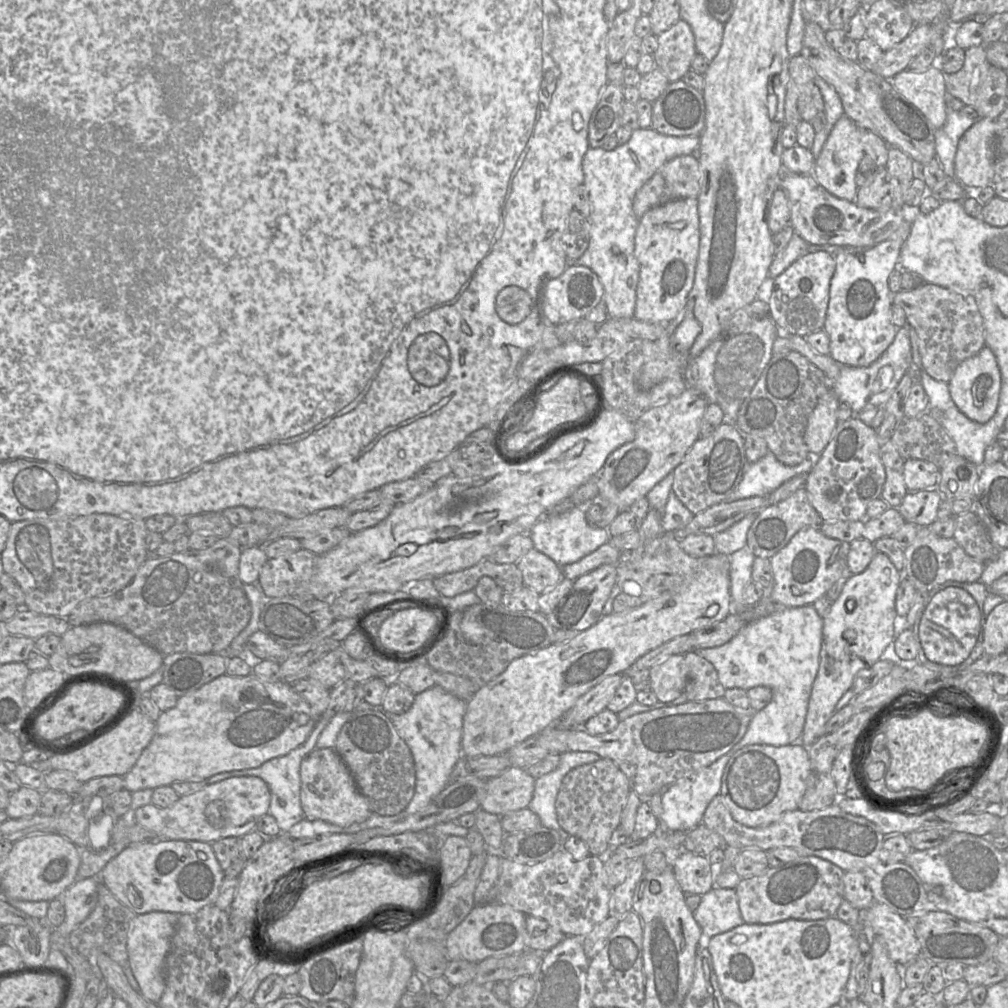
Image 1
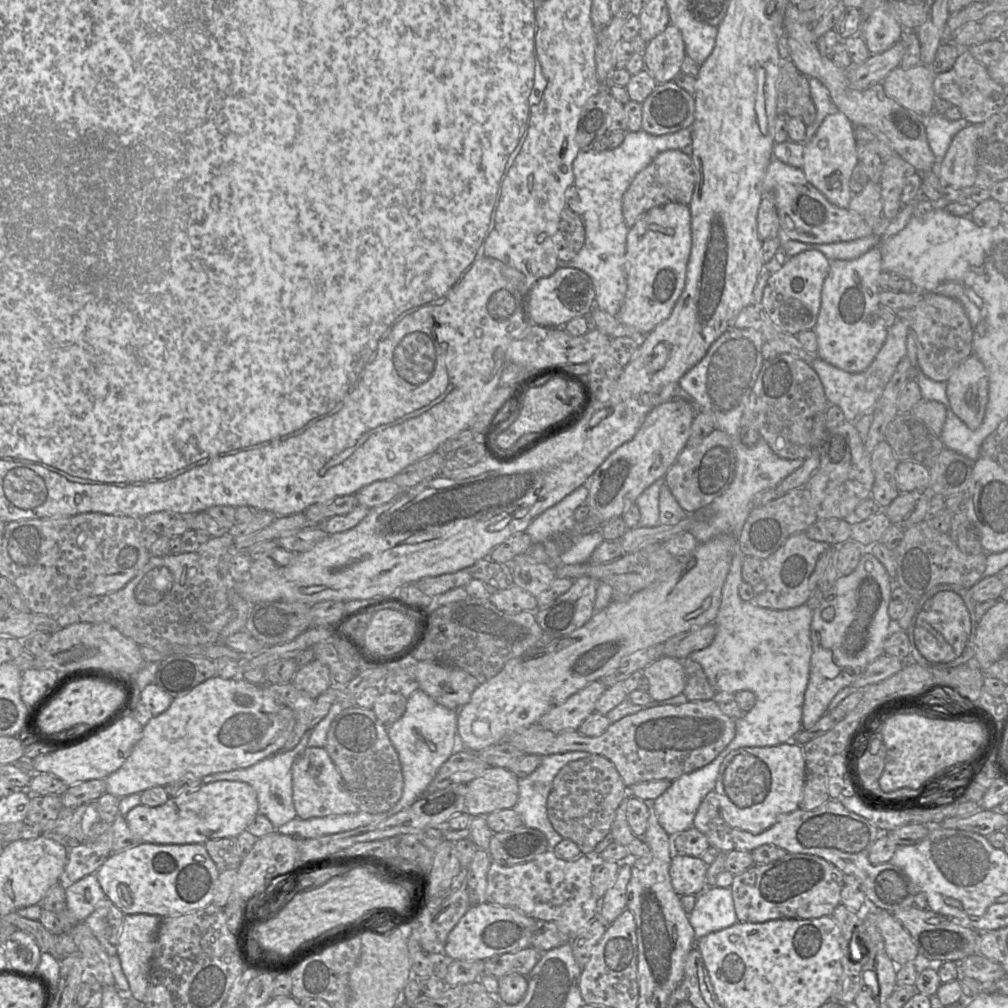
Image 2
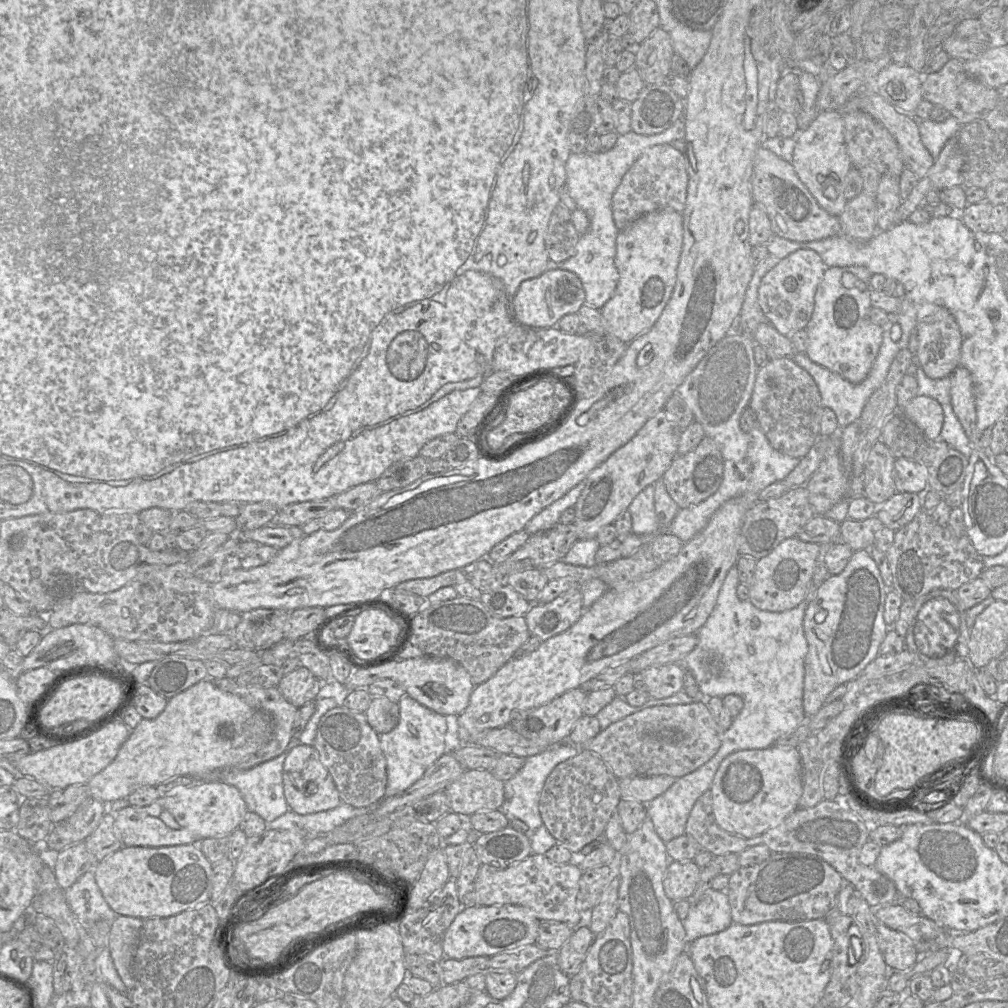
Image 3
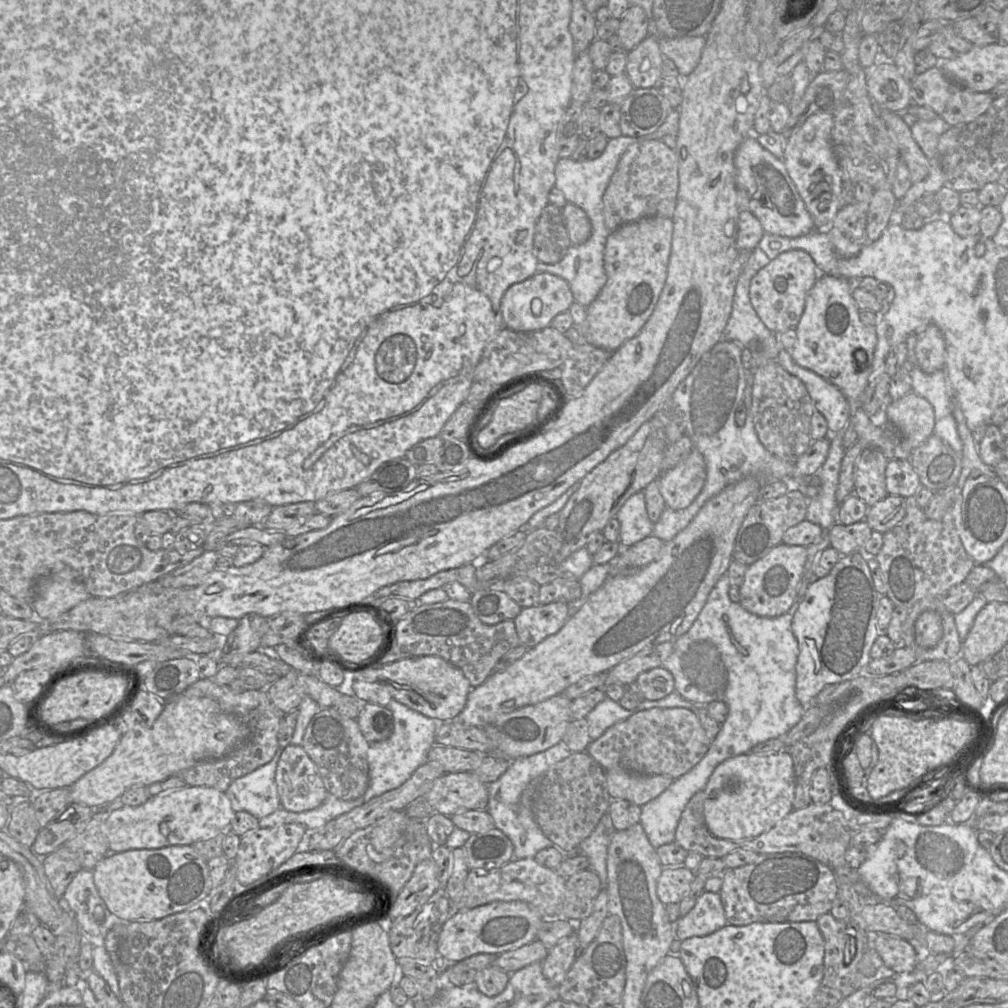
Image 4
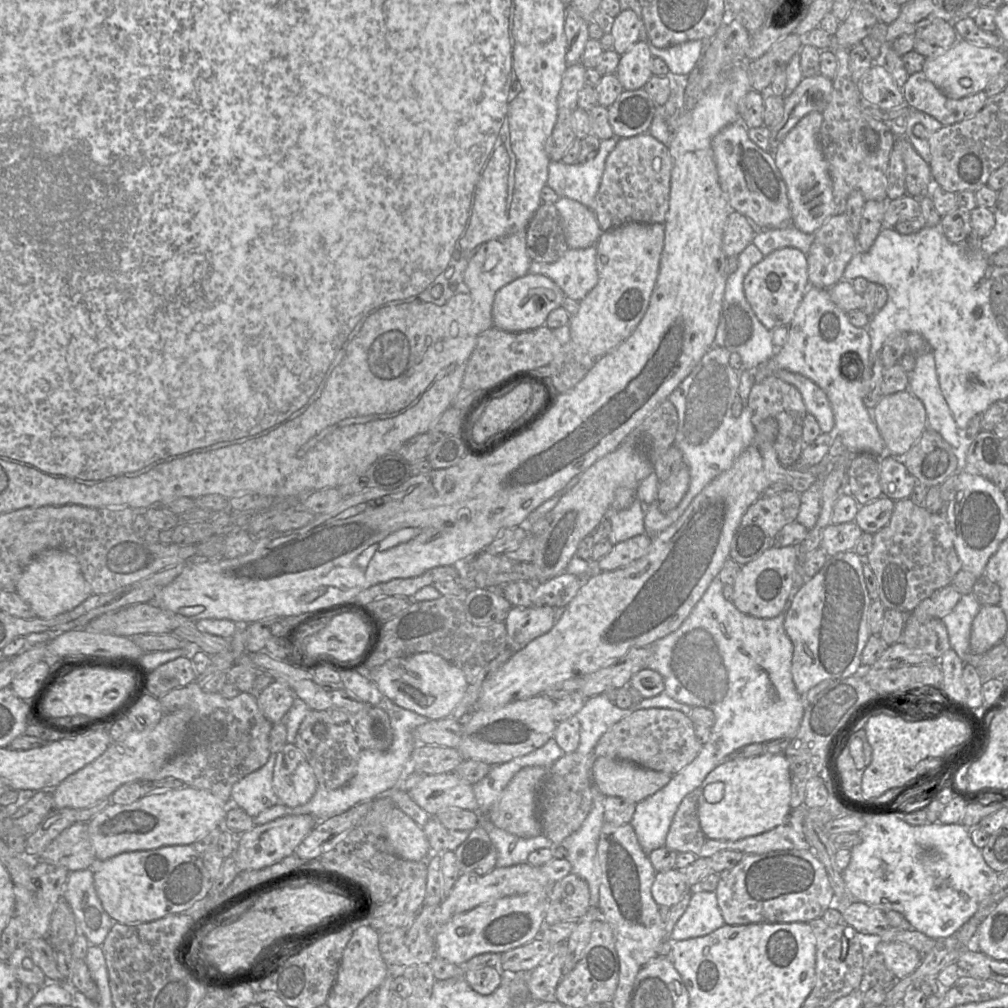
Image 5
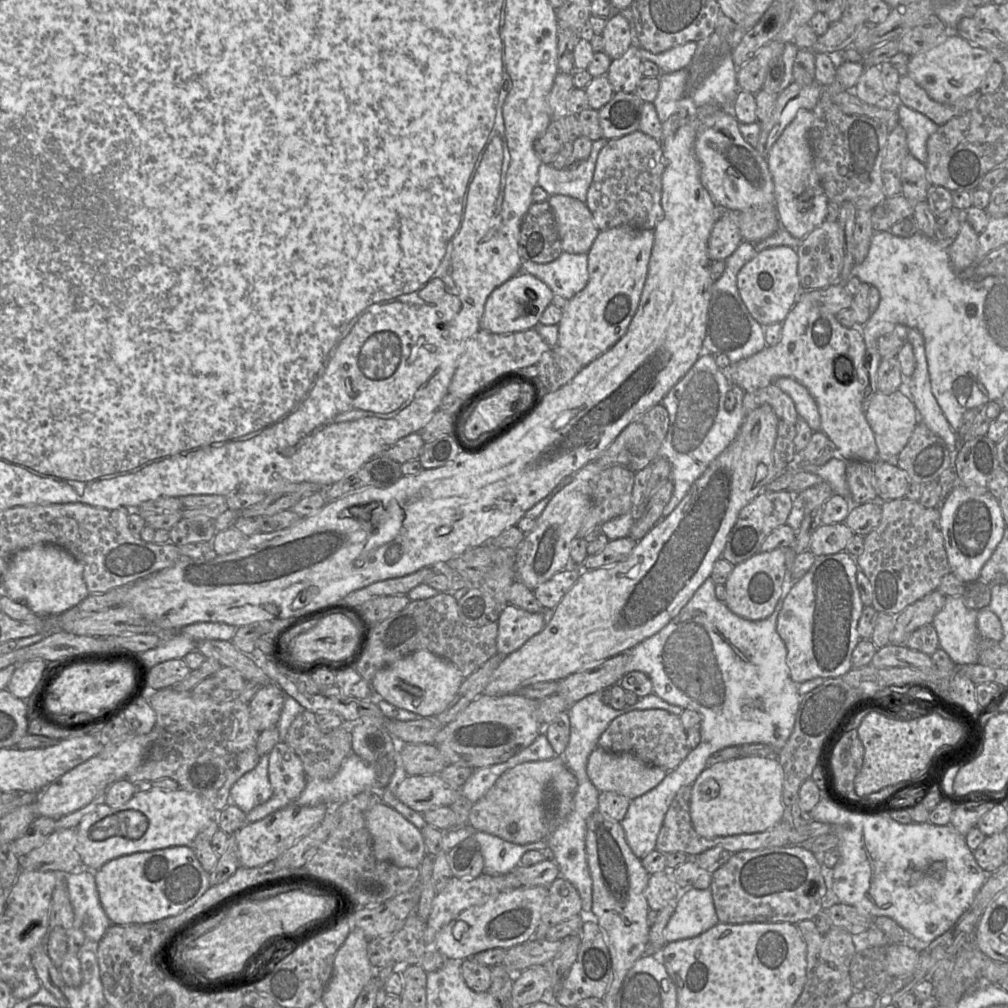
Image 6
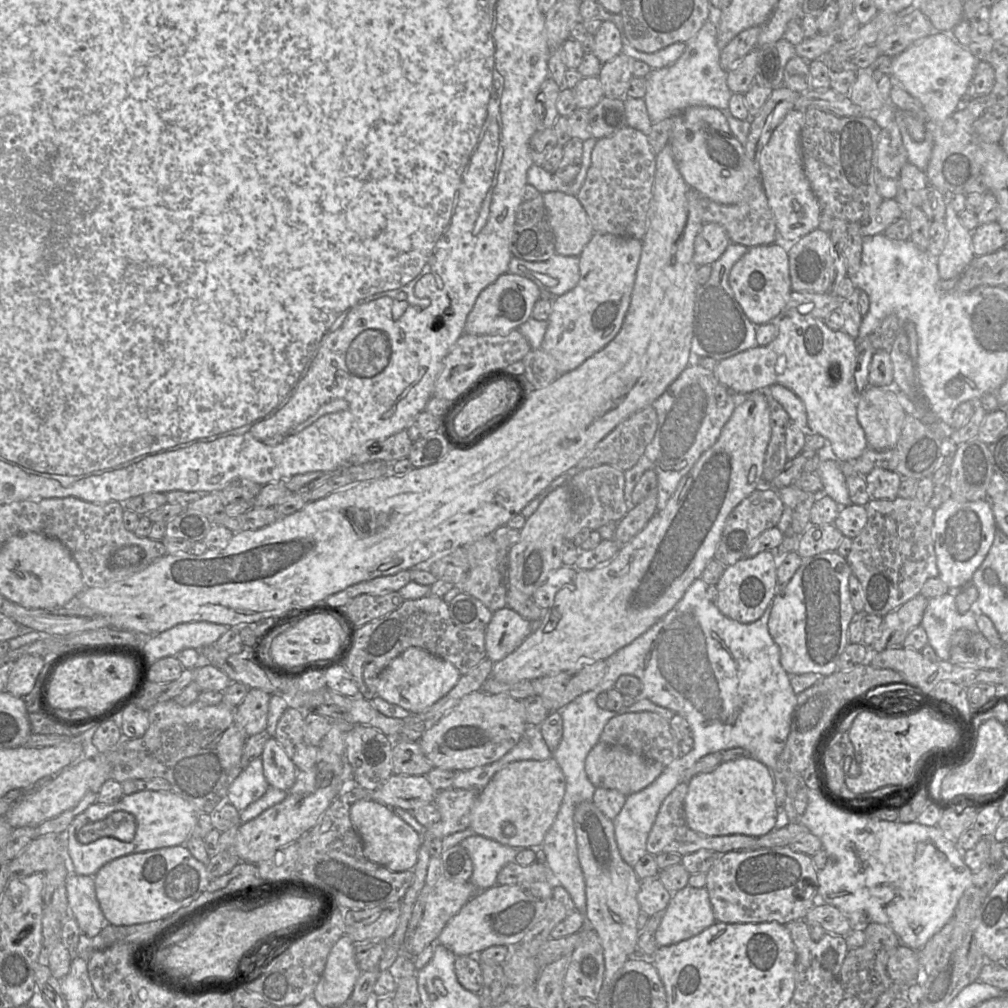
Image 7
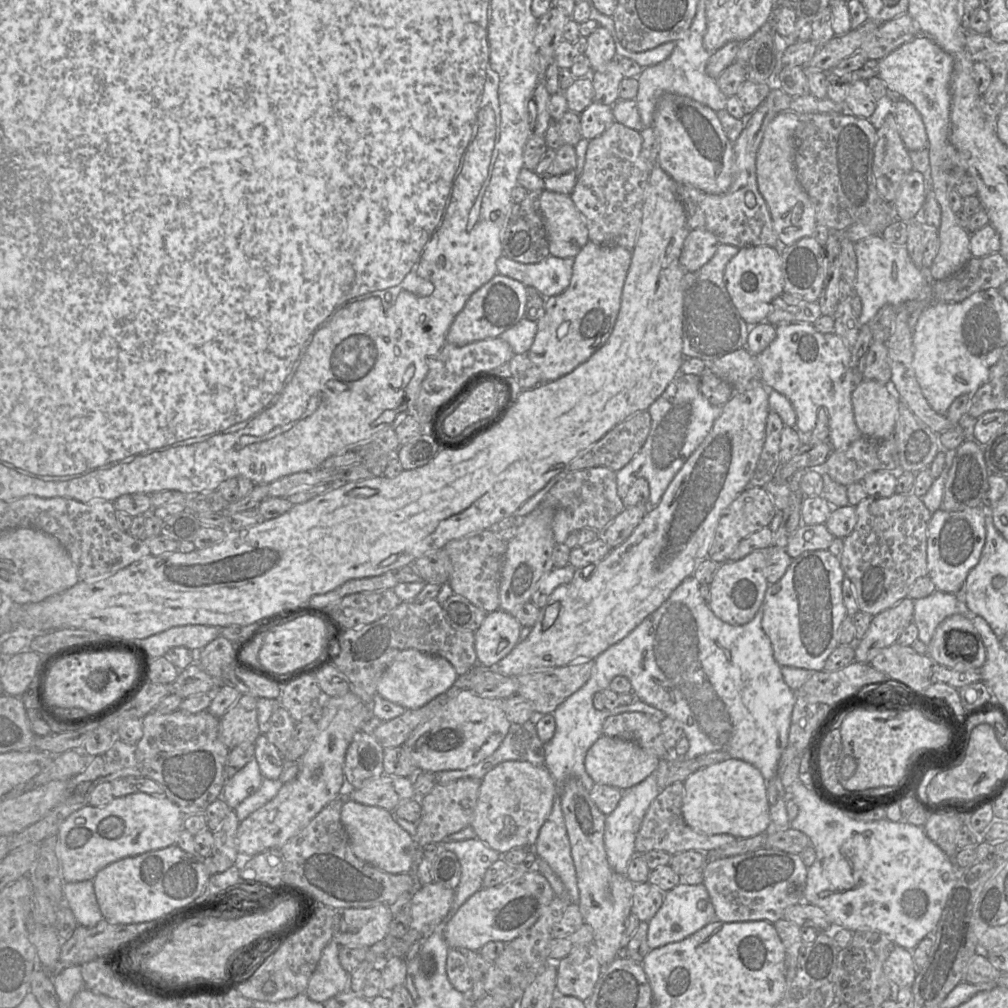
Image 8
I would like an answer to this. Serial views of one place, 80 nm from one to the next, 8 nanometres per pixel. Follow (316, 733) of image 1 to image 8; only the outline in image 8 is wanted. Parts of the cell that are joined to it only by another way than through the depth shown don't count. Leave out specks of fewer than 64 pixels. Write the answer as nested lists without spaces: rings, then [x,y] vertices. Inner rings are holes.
[[[253,757],[240,771],[227,780],[220,799],[235,810],[243,800],[259,789],[263,779],[259,764]]]

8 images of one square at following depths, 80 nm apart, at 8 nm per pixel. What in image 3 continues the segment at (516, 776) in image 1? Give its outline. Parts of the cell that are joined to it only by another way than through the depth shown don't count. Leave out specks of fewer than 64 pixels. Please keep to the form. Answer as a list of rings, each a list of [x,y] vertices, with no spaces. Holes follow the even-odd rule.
[[[488,769],[466,770],[443,791],[450,801],[451,811],[459,815],[470,816],[479,811],[497,810],[504,801],[504,782]]]

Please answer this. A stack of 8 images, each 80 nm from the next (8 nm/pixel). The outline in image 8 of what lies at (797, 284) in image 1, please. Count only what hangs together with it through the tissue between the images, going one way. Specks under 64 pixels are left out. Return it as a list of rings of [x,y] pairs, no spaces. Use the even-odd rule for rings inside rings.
[[[746,246],[726,265],[724,282],[731,300],[747,324],[766,321],[772,301],[784,292],[781,246]]]

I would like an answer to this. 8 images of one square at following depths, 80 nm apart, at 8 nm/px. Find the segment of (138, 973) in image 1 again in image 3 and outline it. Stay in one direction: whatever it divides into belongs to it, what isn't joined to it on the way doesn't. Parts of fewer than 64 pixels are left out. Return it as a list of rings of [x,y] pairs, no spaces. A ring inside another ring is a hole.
[[[118,916],[111,925],[108,950],[114,967],[127,990],[134,988],[131,962],[137,947],[143,920],[129,916]]]

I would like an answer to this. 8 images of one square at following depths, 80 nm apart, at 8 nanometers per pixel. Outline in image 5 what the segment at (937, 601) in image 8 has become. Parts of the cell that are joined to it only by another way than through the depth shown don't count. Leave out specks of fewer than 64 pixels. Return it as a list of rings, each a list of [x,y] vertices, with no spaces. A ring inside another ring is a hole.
[[[972,593],[962,595],[952,612],[942,618],[951,649],[964,664],[968,663],[968,658],[974,655],[970,650],[970,632],[973,620],[981,606]]]

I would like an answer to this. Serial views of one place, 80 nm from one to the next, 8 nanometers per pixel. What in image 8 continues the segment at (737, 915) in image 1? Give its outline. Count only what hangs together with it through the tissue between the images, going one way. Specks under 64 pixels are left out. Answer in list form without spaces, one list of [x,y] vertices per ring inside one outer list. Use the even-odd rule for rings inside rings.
[[[680,883],[665,892],[662,906],[648,921],[648,946],[652,950],[669,943],[679,942],[716,920],[718,919],[715,909],[705,885],[703,883],[697,885]]]

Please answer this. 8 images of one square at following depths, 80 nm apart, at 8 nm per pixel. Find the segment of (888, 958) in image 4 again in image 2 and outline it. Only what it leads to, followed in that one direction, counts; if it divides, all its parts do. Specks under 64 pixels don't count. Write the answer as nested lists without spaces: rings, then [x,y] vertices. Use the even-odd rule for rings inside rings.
[[[867,897],[865,906],[868,907],[868,918],[883,937],[885,950],[890,959],[898,967],[914,961],[919,952],[910,933],[903,925],[890,912],[875,908]]]

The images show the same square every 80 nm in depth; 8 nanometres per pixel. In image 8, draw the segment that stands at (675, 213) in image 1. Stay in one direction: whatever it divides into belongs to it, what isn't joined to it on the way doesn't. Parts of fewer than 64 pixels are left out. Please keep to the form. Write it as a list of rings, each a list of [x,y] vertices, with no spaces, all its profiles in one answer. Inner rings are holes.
[[[588,241],[574,258],[569,286],[559,295],[546,298],[545,313],[537,320],[537,333],[527,351],[530,360],[539,368],[542,383],[556,380],[589,359],[609,338],[616,323],[623,286],[631,265],[632,250]]]

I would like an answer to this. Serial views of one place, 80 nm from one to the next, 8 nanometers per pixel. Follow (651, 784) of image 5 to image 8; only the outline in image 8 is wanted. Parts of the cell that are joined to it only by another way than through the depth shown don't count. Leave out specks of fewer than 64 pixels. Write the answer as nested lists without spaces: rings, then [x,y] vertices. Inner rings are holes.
[[[601,735],[588,749],[584,765],[587,774],[594,783],[624,790],[650,776],[658,768],[659,761],[660,759],[657,755],[633,741]]]

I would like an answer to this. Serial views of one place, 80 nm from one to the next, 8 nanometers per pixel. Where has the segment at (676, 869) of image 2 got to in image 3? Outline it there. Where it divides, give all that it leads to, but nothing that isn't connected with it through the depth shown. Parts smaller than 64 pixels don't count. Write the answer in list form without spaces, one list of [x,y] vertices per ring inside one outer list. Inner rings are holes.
[[[693,860],[670,861],[664,875],[663,887],[672,901],[689,899],[700,877],[701,868]]]

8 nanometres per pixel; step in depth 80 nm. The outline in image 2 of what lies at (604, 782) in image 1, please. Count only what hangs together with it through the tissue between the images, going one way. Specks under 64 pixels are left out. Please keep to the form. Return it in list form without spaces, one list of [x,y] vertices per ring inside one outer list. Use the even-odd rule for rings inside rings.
[[[591,754],[559,770],[547,798],[548,818],[564,839],[572,840],[583,854],[589,854],[610,833],[616,811],[627,793],[614,764],[604,756]]]

